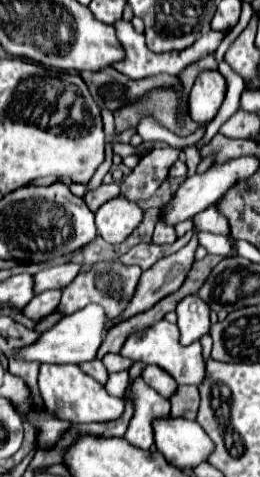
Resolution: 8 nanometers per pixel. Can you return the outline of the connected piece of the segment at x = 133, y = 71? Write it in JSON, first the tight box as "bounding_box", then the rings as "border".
{"bounding_box":[112,19,224,79],"border":[[[118,19],[118,23],[114,23],[114,29],[116,29],[118,41],[120,41],[120,45],[122,45],[122,49],[124,49],[124,53],[126,53],[126,55],[124,55],[124,59],[122,59],[122,61],[112,63],[112,67],[114,67],[116,71],[120,71],[122,75],[132,77],[132,79],[144,79],[144,77],[152,77],[152,75],[160,75],[160,73],[178,75],[178,73],[180,73],[188,63],[192,63],[192,61],[196,61],[196,59],[200,59],[200,57],[204,57],[204,55],[208,55],[208,53],[216,51],[216,49],[218,49],[218,45],[220,45],[220,43],[222,43],[222,39],[224,39],[224,35],[222,35],[222,33],[210,31],[210,33],[206,33],[200,41],[196,41],[192,47],[188,47],[188,49],[184,49],[184,51],[152,53],[152,51],[146,47],[146,43],[144,43],[144,35],[136,33],[130,21]]]}

